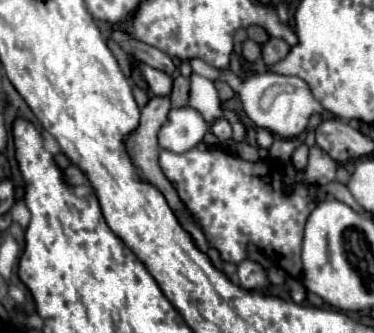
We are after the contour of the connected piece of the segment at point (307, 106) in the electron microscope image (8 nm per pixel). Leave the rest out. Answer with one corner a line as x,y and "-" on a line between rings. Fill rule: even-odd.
190,58
190,66
196,74
208,78
208,80
224,80
228,82
234,92
238,92
246,116
258,126
268,132
272,132
278,138
300,138
306,132
306,124
314,112
320,112
320,104
314,100
308,84
302,78
296,76
282,76
274,72
264,72
264,74
252,74
246,82
238,80
236,74
230,70
220,72
212,68
210,64
202,62
200,58

